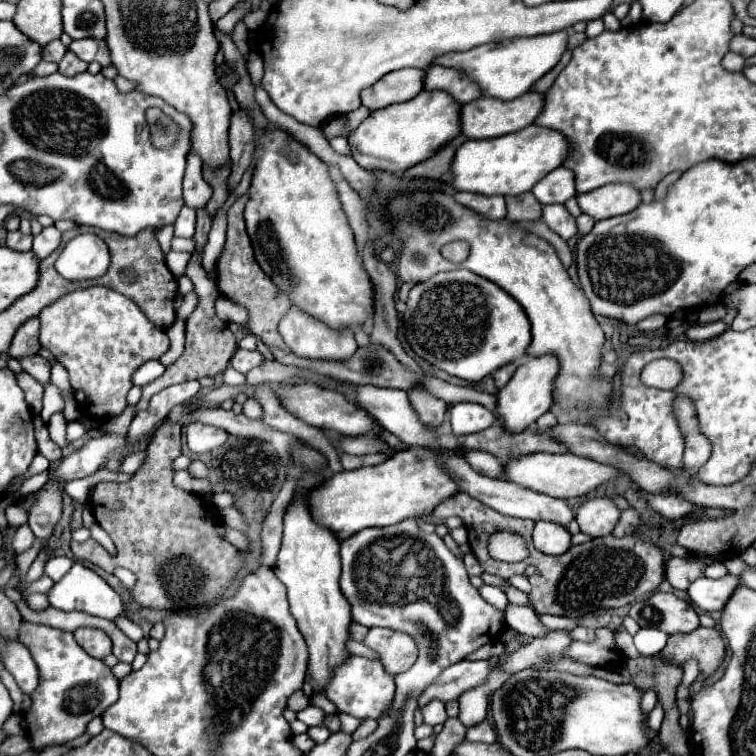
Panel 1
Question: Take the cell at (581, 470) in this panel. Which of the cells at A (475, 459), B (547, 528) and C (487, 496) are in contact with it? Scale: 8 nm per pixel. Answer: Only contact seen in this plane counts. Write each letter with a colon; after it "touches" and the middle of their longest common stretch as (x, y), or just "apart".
A: touches (504, 472)
B: apart
C: touches (537, 491)

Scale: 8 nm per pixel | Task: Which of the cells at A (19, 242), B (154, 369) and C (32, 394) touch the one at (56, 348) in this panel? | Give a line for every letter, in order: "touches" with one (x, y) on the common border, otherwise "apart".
A: apart
B: touches (140, 367)
C: apart

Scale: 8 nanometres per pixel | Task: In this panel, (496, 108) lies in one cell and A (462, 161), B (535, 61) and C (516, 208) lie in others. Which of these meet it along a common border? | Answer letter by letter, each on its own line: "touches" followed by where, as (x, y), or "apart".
A: touches (502, 135)
B: touches (504, 99)
C: apart

